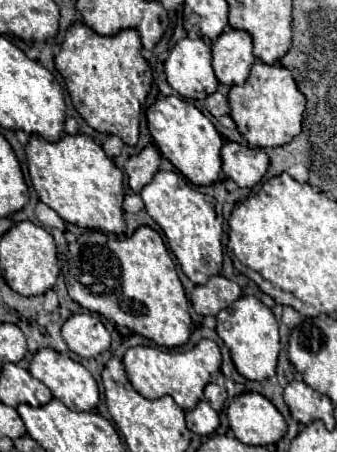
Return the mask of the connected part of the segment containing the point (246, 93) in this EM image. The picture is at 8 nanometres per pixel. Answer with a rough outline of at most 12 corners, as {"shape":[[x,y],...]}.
{"shape":[[256,61],[230,87],[230,117],[252,147],[302,131],[306,97],[286,67]]}

